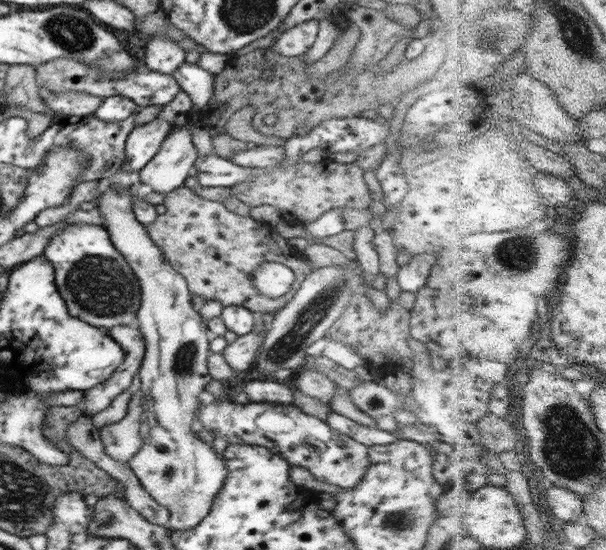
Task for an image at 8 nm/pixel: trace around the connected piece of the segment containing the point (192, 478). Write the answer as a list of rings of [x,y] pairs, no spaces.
[[[104,187],[98,200],[97,207],[102,214],[103,227],[110,235],[110,242],[128,261],[142,290],[141,305],[136,317],[139,321],[138,329],[144,335],[145,343],[144,359],[138,372],[141,381],[139,390],[142,391],[142,399],[145,402],[144,412],[146,412],[145,419],[142,421],[144,445],[128,461],[128,465],[150,497],[170,511],[170,519],[166,527],[172,531],[192,529],[210,513],[214,497],[222,489],[228,477],[223,454],[216,453],[212,445],[204,444],[196,436],[195,431],[198,427],[196,412],[201,405],[198,395],[213,379],[206,364],[208,355],[212,353],[209,348],[212,336],[200,312],[192,306],[192,293],[188,289],[184,276],[170,266],[158,246],[146,234],[144,225],[138,222],[132,211],[132,201],[137,200],[132,200],[119,190],[108,187]]]

